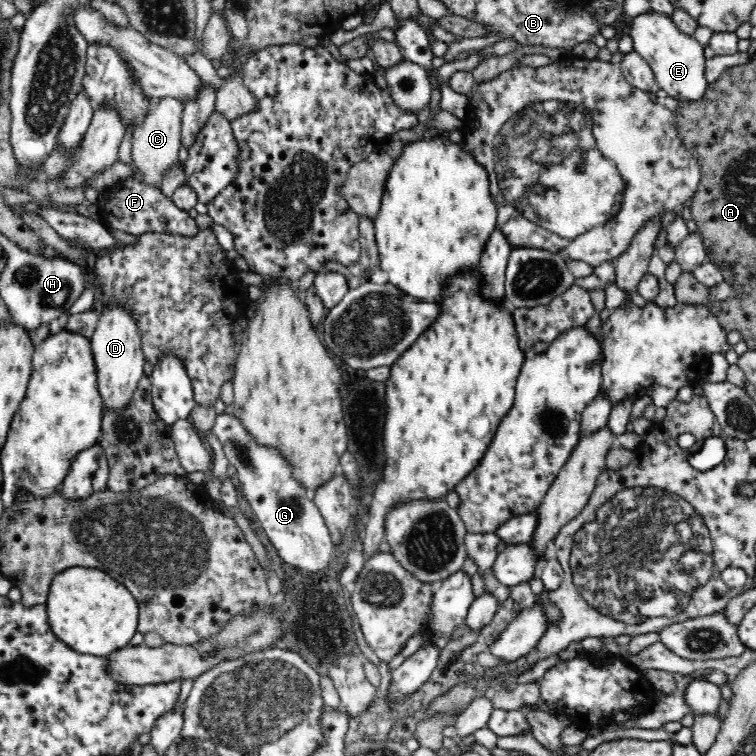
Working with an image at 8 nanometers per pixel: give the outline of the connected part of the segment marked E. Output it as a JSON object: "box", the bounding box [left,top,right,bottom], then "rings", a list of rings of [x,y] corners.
{"box":[630,11,709,102],"rings":[[[649,11],[632,20],[630,36],[633,40],[633,50],[636,51],[650,66],[653,78],[659,90],[664,90],[682,102],[698,102],[704,98],[709,83],[706,81],[703,47],[686,34],[682,34],[671,17],[664,14],[654,14]]]}

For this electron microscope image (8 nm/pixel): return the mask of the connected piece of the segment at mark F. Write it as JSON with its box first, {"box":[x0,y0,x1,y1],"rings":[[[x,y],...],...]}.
{"box":[96,171,199,238],"rings":[[[135,171],[125,178],[122,183],[106,190],[104,198],[98,200],[96,208],[99,210],[100,220],[108,230],[140,235],[144,233],[171,234],[194,238],[199,227],[195,219],[186,210],[176,207],[172,198],[168,198],[156,184],[149,184]]]}

